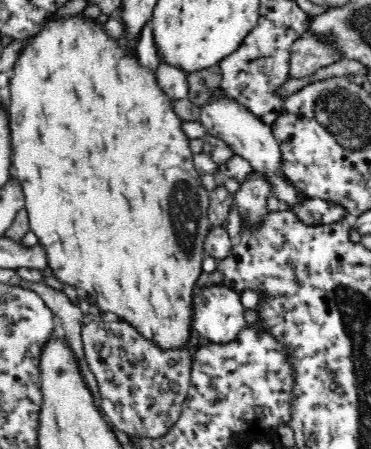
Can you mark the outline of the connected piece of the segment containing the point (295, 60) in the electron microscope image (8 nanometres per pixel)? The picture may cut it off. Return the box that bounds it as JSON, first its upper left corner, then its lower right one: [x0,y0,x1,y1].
[289,31,341,79]

